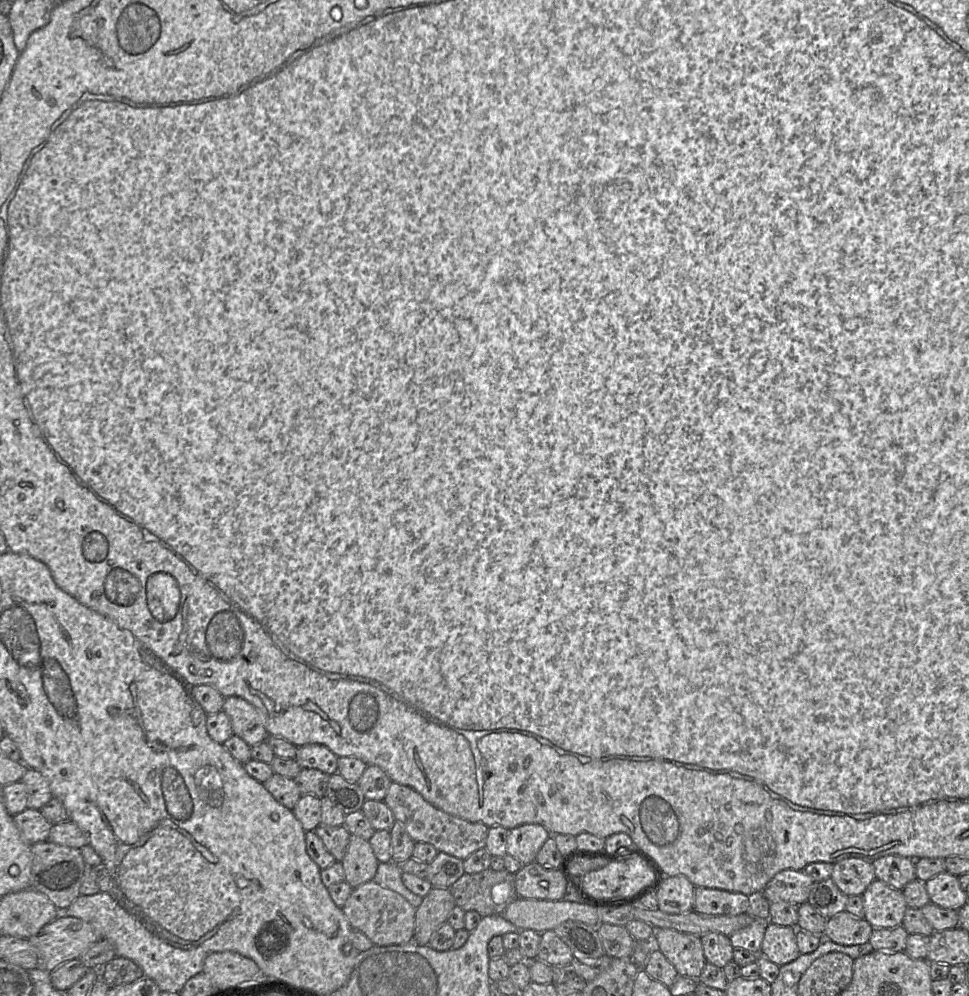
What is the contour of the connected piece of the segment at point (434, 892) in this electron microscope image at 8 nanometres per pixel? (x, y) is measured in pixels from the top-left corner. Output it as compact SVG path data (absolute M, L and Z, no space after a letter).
M432 887L416 908L413 940L417 944L427 945L433 933L448 921L455 906L449 889Z

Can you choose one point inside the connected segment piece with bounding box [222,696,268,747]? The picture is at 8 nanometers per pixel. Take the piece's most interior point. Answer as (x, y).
(246, 722)

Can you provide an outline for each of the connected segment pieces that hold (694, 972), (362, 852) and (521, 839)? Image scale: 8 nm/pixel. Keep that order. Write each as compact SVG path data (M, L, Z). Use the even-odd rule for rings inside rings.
M654 929L653 949L659 949L679 976L697 979L706 964L701 937L672 929Z
M351 835L341 863L345 872L345 881L354 889L373 880L380 862L377 860L369 840Z
M524 824L508 831L507 854L527 865L536 856L551 833L540 824Z

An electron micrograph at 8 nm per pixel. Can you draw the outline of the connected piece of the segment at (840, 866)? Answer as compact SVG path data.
M845 857L833 864L830 878L847 896L862 895L876 879L872 862L861 857Z

